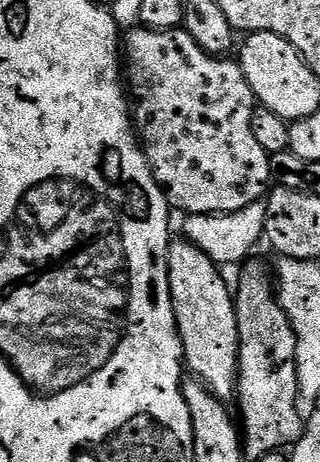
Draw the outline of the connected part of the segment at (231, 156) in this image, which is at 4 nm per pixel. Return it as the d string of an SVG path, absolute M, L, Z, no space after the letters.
M138 26L130 30L129 35L123 39L123 59L127 64L127 87L131 92L132 106L135 108L135 131L139 136L139 142L144 150L145 159L149 162L149 167L153 170L153 176L165 198L169 200L170 208L181 210L185 215L222 215L228 211L238 211L247 209L247 205L262 202L266 198L271 187L271 176L269 174L269 155L259 146L259 141L255 141L255 136L251 133L251 117L257 110L259 104L253 95L251 85L243 73L240 62L229 57L218 57L209 55L185 30L176 31L152 31L149 27Z

